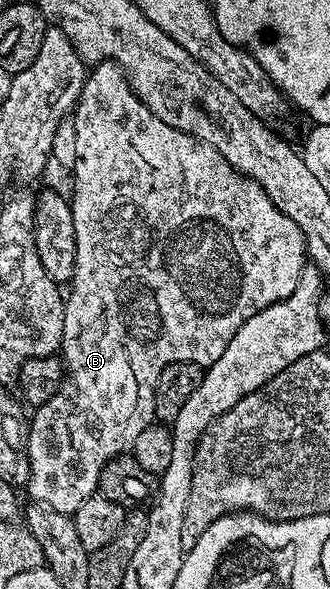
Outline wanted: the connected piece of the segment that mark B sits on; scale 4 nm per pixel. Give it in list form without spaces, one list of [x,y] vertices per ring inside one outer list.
[[[103,60],[101,64],[93,65],[89,69],[72,116],[76,124],[76,156],[72,169],[74,196],[71,195],[69,201],[72,222],[76,226],[76,270],[65,297],[64,330],[60,349],[64,375],[58,392],[52,394],[48,402],[33,409],[34,416],[32,412],[26,447],[30,459],[29,499],[35,504],[43,504],[67,514],[74,513],[84,503],[84,498],[99,491],[102,471],[108,461],[129,453],[140,430],[155,423],[154,391],[160,370],[181,360],[190,360],[203,366],[216,362],[246,319],[292,294],[303,268],[308,264],[302,228],[296,226],[296,222],[292,222],[288,214],[284,214],[274,205],[272,198],[268,198],[257,180],[251,180],[237,172],[211,144],[205,144],[195,136],[168,126],[168,122],[160,122],[160,118],[156,118],[156,114],[152,114],[152,110],[148,110],[144,101],[130,89],[125,70],[113,60]]]

